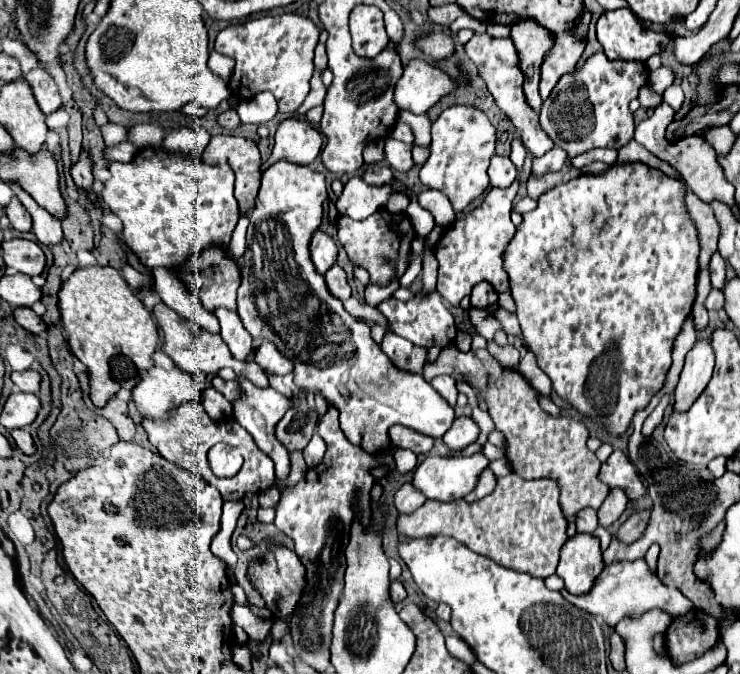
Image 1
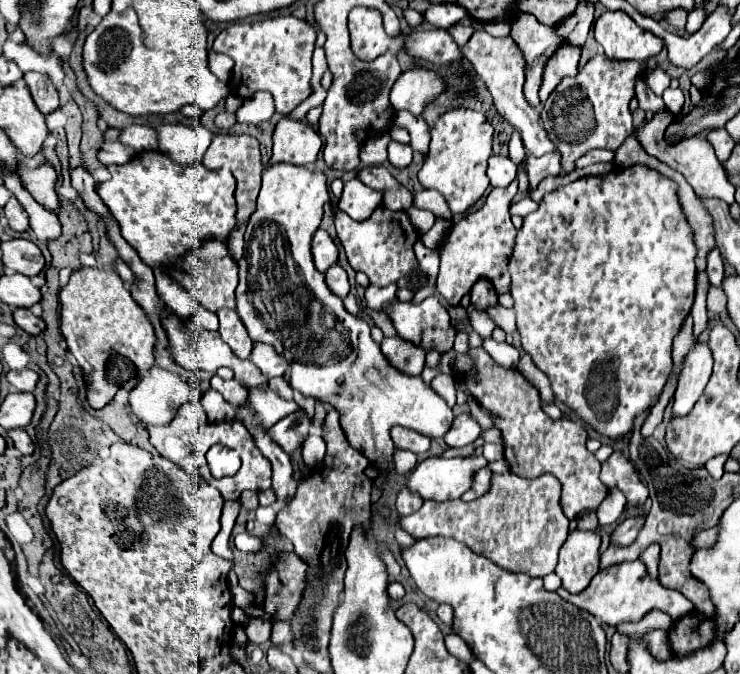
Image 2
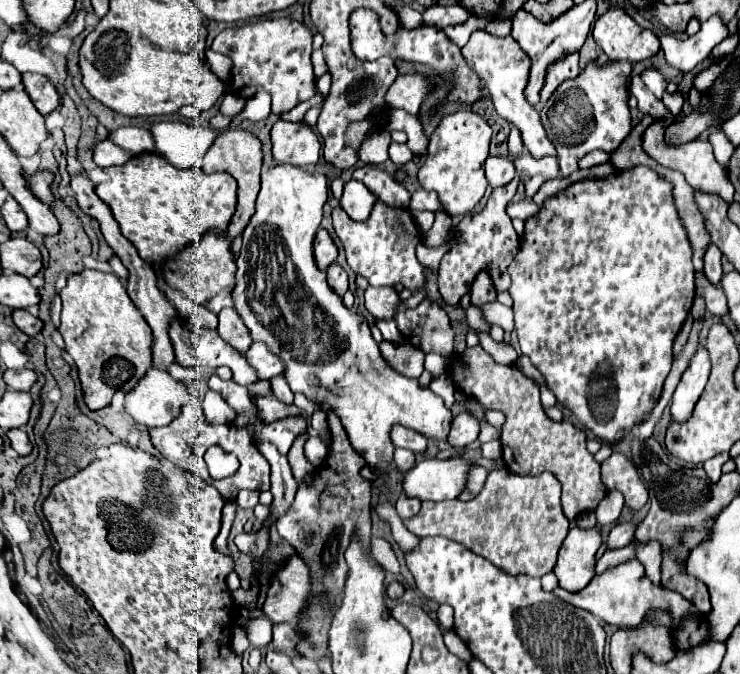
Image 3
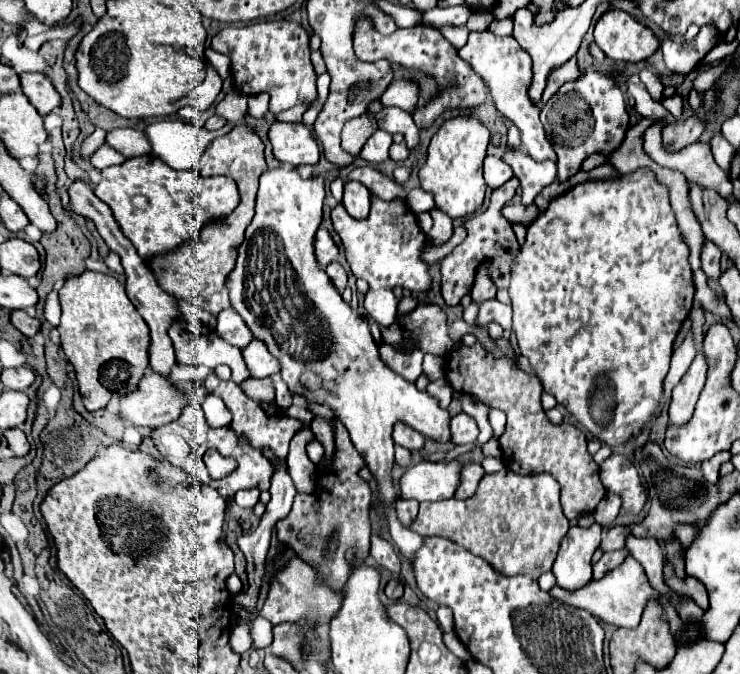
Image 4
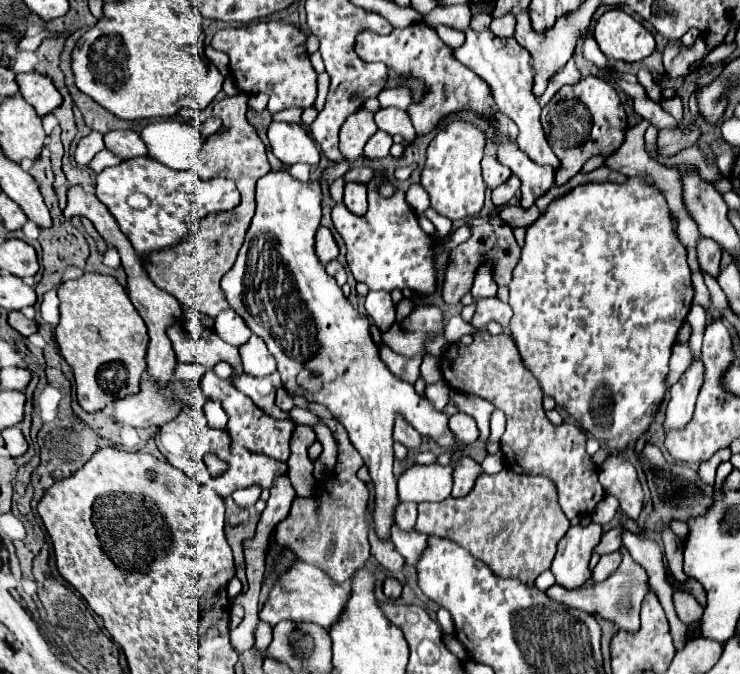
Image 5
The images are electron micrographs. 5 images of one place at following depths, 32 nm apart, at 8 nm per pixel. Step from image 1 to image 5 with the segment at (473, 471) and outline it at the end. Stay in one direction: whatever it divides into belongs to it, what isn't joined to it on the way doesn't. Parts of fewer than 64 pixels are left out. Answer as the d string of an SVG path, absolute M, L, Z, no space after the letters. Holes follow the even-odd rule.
M410 466L398 478L400 502L440 502L450 496L452 490L450 466Z

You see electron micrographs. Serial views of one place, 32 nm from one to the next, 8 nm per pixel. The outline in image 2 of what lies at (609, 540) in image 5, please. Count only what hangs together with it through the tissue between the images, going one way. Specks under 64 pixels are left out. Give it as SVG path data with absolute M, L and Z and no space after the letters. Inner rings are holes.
M642 516L628 518L622 524L618 524L614 528L614 532L610 534L610 544L616 544L616 546L628 546L628 544L632 544L636 540L636 532L638 532L640 524L644 524Z

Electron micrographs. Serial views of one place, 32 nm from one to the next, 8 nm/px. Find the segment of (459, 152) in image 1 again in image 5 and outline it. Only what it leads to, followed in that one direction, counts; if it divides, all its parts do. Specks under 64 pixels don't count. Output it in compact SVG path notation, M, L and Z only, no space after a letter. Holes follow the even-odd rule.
M452 122L438 132L428 146L426 164L422 168L420 182L430 194L430 208L450 220L472 218L484 208L486 184L480 174L480 160L484 150L484 132L468 122Z

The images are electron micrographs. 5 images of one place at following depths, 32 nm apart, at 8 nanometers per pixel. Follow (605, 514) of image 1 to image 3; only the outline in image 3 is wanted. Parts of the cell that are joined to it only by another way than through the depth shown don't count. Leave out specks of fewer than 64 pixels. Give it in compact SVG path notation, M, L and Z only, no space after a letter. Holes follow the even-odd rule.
M609 491L595 510L597 523L600 526L614 524L616 518L620 516L620 510L624 506L624 496L620 492Z

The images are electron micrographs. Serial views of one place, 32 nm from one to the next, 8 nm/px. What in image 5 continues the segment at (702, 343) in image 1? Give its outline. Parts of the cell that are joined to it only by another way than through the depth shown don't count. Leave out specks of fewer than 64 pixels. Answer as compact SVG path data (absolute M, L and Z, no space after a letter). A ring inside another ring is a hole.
M696 360L680 376L680 380L670 388L670 402L666 406L664 432L682 430L690 422L694 412L694 402L702 384L702 374L704 374L704 366L700 364L700 360Z

